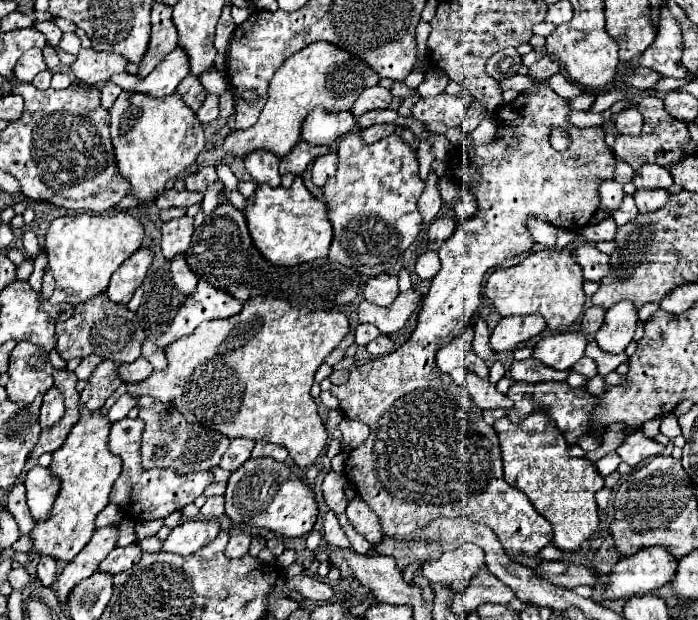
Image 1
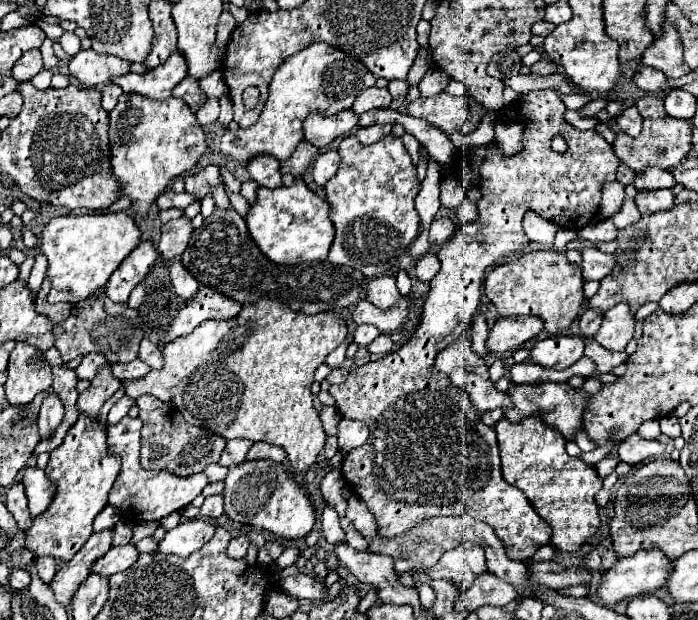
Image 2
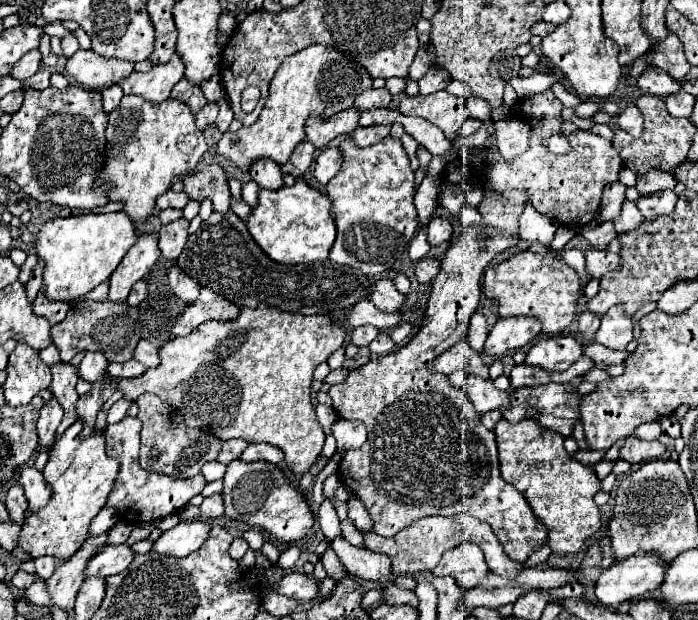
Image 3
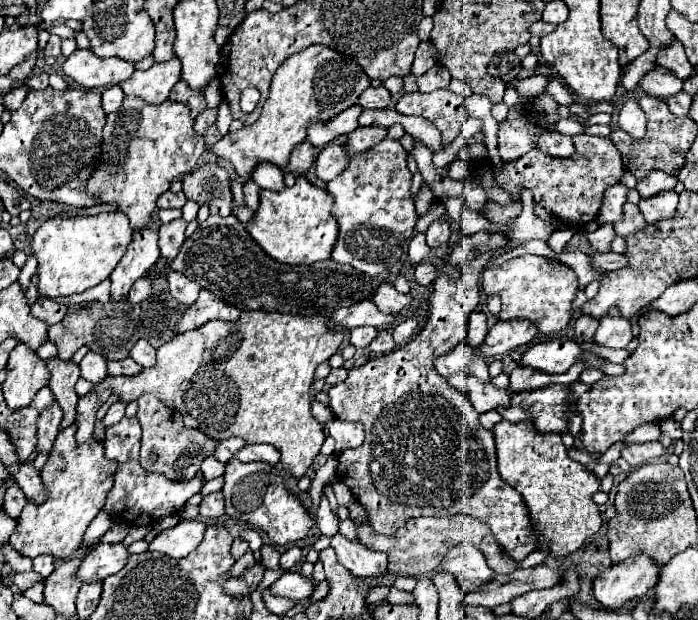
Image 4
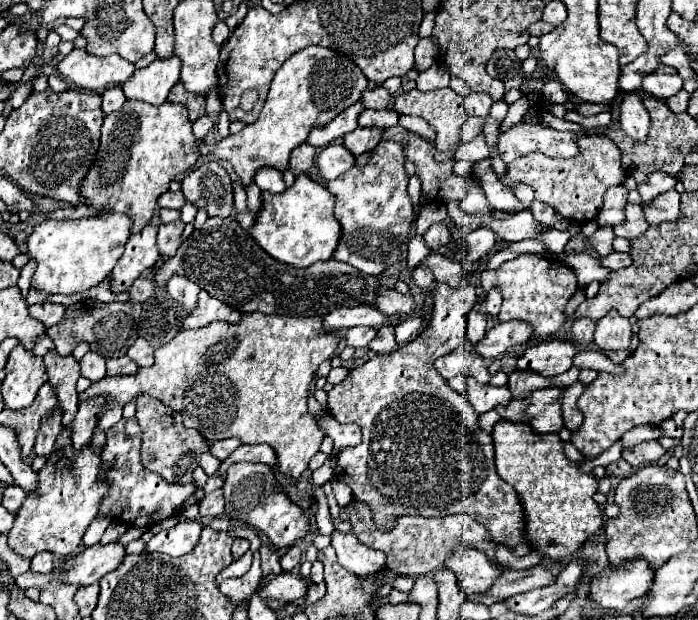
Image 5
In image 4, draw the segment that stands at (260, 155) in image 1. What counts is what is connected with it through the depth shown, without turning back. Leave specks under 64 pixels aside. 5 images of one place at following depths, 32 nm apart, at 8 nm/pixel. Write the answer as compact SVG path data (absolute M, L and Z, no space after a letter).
M262 164L260 168L256 166L256 170L252 172L252 180L262 188L262 190L284 190L286 184L282 180L282 170L272 166L272 164Z

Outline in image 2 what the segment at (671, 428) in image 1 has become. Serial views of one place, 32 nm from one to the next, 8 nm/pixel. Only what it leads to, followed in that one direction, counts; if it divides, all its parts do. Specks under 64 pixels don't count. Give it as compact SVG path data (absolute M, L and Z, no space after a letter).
M674 414L666 416L664 420L660 420L660 426L662 426L662 434L666 434L670 438L678 438L680 436L680 424L678 424L678 418Z

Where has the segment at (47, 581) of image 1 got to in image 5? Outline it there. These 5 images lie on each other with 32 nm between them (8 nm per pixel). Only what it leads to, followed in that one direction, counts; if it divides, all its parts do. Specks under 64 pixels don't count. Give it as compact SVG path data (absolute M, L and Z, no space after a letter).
M40 552L30 560L32 572L50 572L54 566L54 554L52 552Z

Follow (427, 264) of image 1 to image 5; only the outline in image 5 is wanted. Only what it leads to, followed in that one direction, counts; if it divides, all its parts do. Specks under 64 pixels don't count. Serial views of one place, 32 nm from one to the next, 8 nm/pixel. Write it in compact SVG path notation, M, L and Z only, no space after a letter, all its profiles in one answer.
M416 268L412 278L414 278L414 284L416 284L418 288L424 288L424 290L428 290L428 288L432 286L432 282L434 282L432 272L430 272L430 270L426 270L426 268Z

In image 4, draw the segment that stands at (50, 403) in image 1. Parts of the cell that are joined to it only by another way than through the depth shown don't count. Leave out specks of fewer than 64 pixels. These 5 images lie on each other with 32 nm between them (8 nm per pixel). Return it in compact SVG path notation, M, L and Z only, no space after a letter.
M52 404L40 414L38 420L38 444L36 444L36 454L50 454L52 444L60 432L60 420L62 420L62 410L58 404Z

